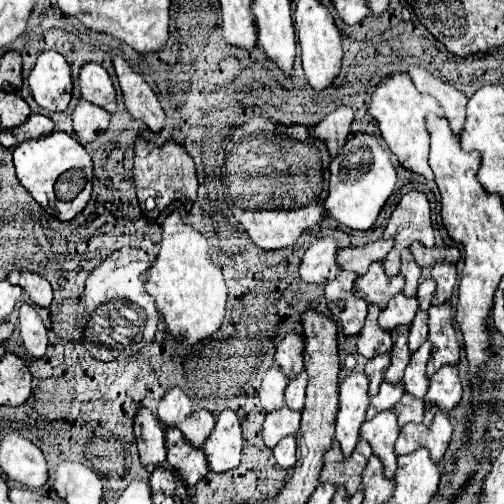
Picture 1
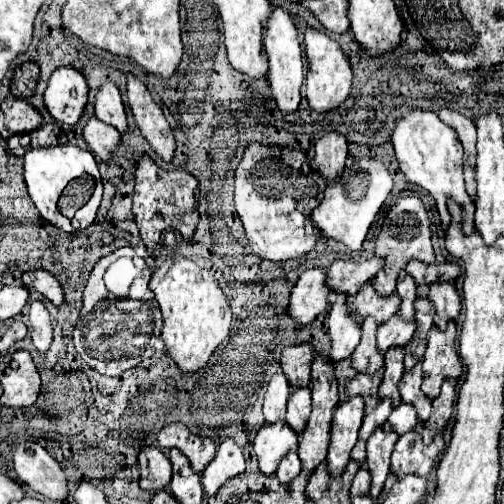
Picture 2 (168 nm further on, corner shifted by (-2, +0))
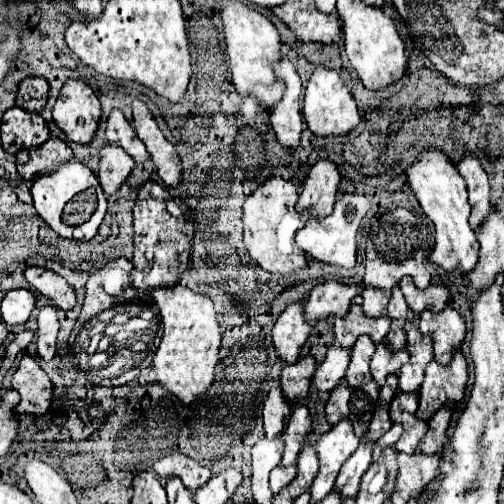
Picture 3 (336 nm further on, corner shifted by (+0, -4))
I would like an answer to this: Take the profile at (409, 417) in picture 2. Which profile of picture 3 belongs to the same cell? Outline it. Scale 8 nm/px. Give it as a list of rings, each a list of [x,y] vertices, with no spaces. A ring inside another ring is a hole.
[[[392,424],[392,428],[390,428],[382,438],[378,438],[378,446],[382,446],[382,448],[386,448],[386,446],[394,446],[394,444],[400,440],[402,432],[404,432],[402,424]]]

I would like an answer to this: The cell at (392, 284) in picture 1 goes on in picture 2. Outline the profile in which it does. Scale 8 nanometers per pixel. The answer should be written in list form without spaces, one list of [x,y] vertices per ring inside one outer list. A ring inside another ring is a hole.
[[[368,282],[362,286],[362,290],[356,296],[348,296],[348,312],[360,322],[368,316],[374,316],[378,324],[384,324],[394,316],[400,308],[400,300],[396,294],[392,296],[378,296],[374,286]]]

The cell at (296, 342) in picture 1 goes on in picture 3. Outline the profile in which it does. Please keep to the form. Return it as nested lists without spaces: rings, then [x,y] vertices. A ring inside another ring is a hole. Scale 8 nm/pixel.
[[[302,356],[298,362],[286,364],[280,376],[280,386],[284,396],[290,402],[298,402],[306,398],[314,372],[316,372],[316,360],[312,356]]]

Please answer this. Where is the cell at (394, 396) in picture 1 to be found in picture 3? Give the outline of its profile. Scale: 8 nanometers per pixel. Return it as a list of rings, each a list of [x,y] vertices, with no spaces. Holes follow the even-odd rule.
[[[366,436],[360,440],[360,446],[358,450],[344,462],[340,474],[338,474],[338,480],[336,480],[336,486],[334,490],[338,490],[342,494],[342,498],[348,498],[348,496],[354,496],[358,492],[358,486],[360,486],[360,478],[362,474],[368,470],[370,462],[372,462],[372,448],[374,448],[374,440],[366,440]]]

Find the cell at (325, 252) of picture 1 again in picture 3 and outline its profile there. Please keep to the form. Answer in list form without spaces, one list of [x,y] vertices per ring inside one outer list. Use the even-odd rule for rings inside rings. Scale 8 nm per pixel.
[[[306,300],[288,304],[272,330],[274,348],[278,348],[278,354],[286,364],[298,360],[300,348],[312,332],[312,324],[304,318],[304,304]]]

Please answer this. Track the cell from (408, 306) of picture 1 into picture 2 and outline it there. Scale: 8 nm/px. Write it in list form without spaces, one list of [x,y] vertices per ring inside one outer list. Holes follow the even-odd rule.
[[[394,314],[386,324],[378,326],[378,352],[386,354],[390,348],[404,348],[414,336],[414,320],[402,320]]]

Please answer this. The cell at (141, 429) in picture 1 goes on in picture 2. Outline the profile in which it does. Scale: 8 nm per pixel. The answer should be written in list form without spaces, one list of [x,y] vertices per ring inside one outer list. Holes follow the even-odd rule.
[[[148,446],[138,456],[140,488],[148,492],[166,490],[172,478],[172,464],[158,446]]]

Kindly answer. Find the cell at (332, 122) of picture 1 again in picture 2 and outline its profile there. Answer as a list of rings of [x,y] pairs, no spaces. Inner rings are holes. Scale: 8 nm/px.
[[[330,132],[324,138],[320,138],[314,146],[314,160],[310,164],[310,168],[320,174],[322,178],[326,178],[328,182],[334,182],[338,176],[342,176],[344,172],[344,164],[346,164],[346,156],[348,156],[348,144],[346,138]]]

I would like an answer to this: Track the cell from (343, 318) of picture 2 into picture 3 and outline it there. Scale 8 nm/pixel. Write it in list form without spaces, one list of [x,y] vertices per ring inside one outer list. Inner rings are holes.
[[[338,344],[328,346],[328,354],[326,354],[324,362],[318,366],[316,374],[312,376],[312,382],[316,384],[316,388],[318,390],[332,390],[334,386],[338,386],[340,380],[344,378],[348,362],[350,362],[348,348],[342,348]]]

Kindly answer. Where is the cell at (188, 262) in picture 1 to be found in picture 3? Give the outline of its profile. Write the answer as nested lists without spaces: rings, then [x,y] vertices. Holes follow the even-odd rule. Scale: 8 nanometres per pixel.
[[[174,284],[168,288],[152,290],[152,298],[160,308],[160,320],[164,324],[162,342],[154,354],[152,366],[158,382],[176,394],[184,404],[190,404],[198,394],[206,392],[214,380],[214,366],[220,360],[220,324],[212,300],[206,294],[194,292],[188,286]]]

